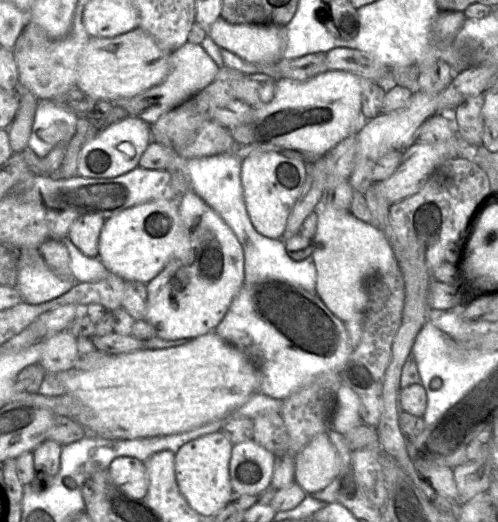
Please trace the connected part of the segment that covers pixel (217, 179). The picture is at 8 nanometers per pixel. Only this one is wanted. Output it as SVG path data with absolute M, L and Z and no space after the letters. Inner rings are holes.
M230 153L186 160L192 190L219 214L243 248L243 284L272 278L299 285L309 292L316 292L317 275L312 255L302 261L294 261L288 256L284 241L267 238L257 232L252 225L244 202L241 164L242 159Z

